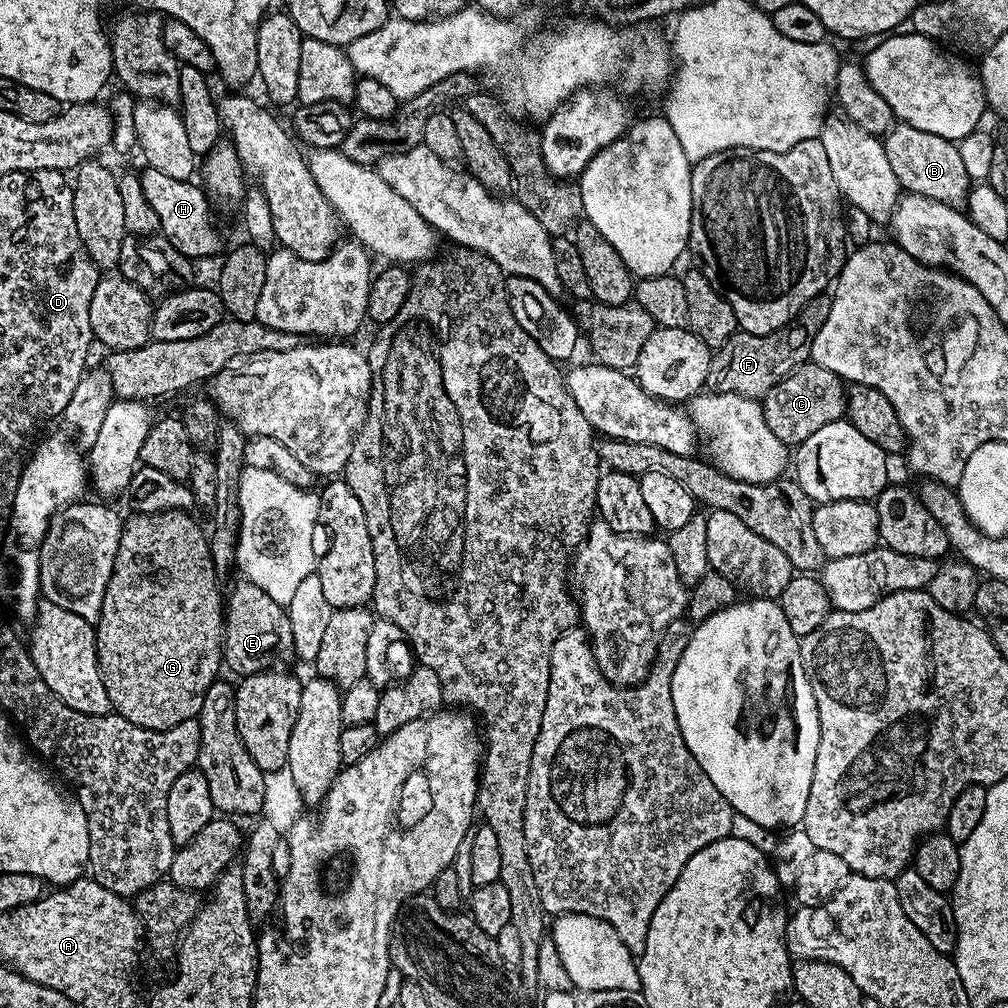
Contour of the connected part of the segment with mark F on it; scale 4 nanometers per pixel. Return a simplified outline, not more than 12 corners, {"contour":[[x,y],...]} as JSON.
{"contour":[[832,296],[770,334],[737,330],[715,349],[708,384],[762,398],[809,363]]}

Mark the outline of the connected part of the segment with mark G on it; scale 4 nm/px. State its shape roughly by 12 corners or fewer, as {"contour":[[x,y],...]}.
{"contour":[[191,511],[123,521],[96,619],[112,712],[195,720],[224,605]]}

